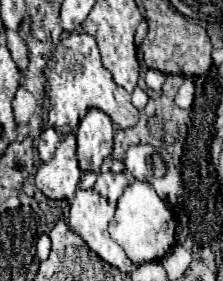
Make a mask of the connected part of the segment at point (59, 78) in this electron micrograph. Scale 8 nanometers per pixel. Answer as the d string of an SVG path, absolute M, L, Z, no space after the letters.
M70 34L64 38L56 50L54 50L54 70L48 78L50 86L50 114L48 114L48 124L56 128L60 134L70 134L78 128L80 118L86 114L88 108L100 108L104 110L112 122L126 130L134 128L138 124L138 110L130 102L130 94L116 86L112 80L112 74L102 66L100 54L98 54L98 44L92 36L88 34Z

